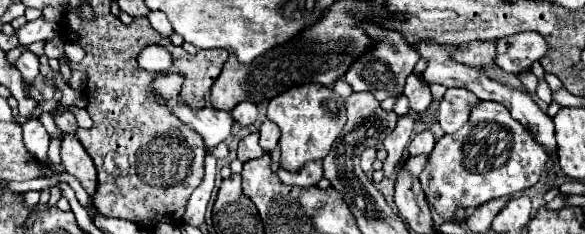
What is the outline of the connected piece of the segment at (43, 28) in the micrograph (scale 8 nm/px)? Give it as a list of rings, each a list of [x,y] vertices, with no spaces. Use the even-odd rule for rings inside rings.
[[[40,17],[40,19],[30,21],[24,27],[20,27],[16,31],[16,37],[18,37],[20,45],[26,45],[28,47],[34,41],[50,41],[50,39],[54,39],[58,35],[58,31],[60,31],[58,23],[46,21],[44,17]]]

